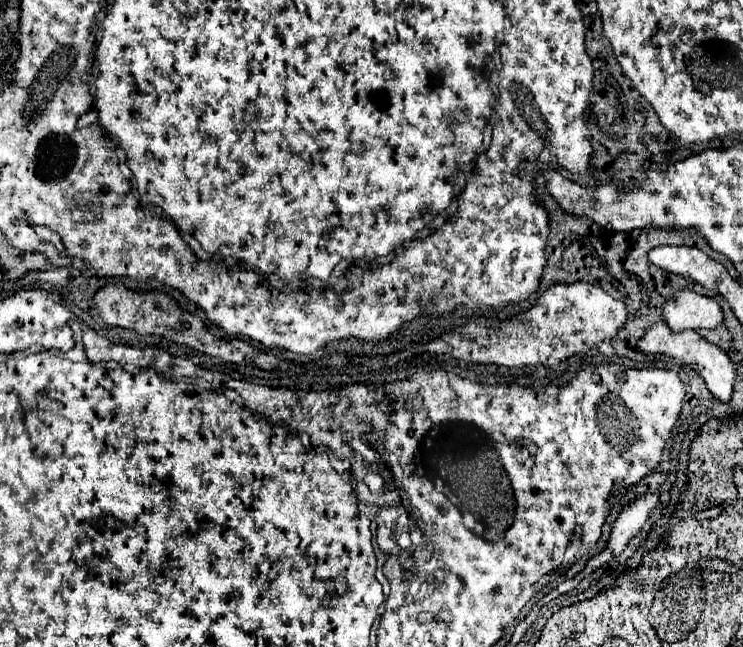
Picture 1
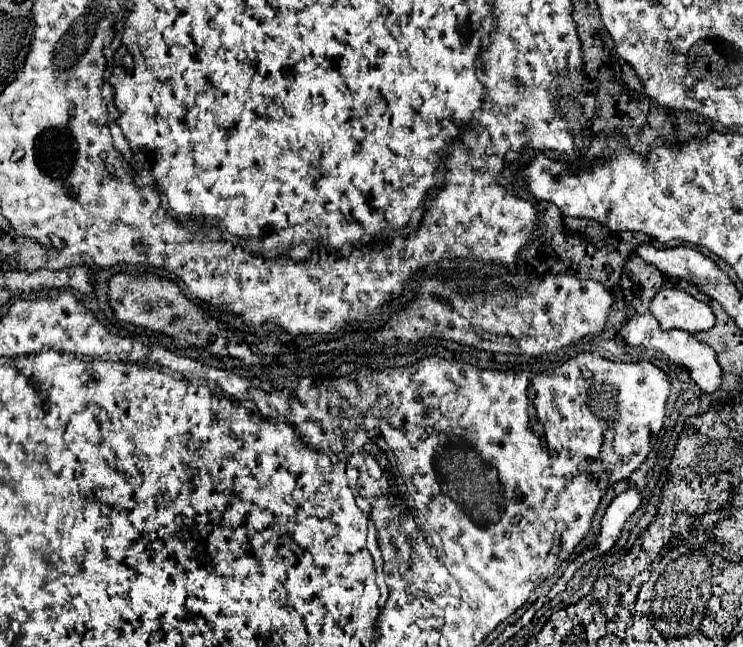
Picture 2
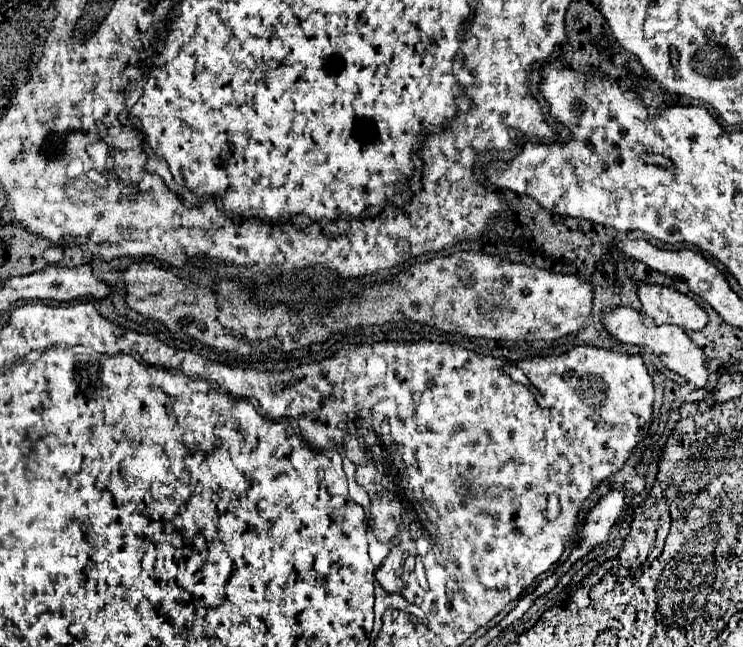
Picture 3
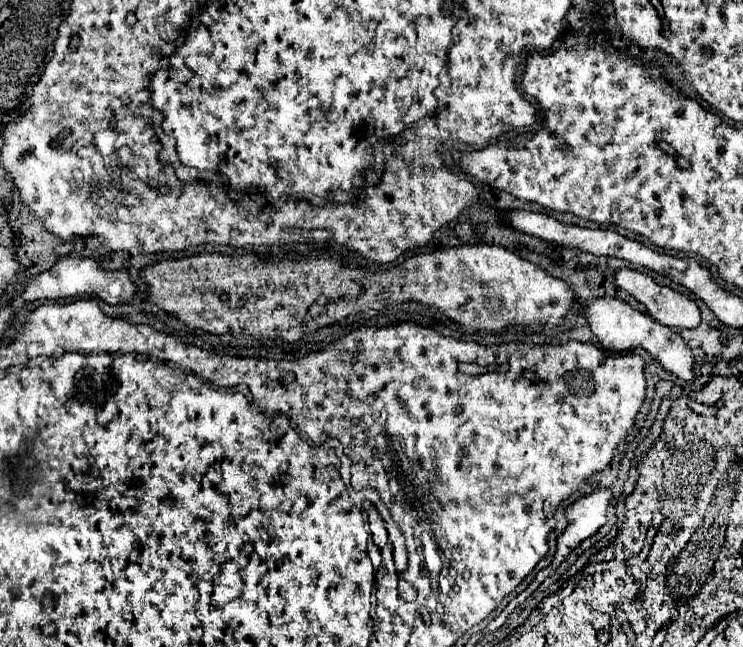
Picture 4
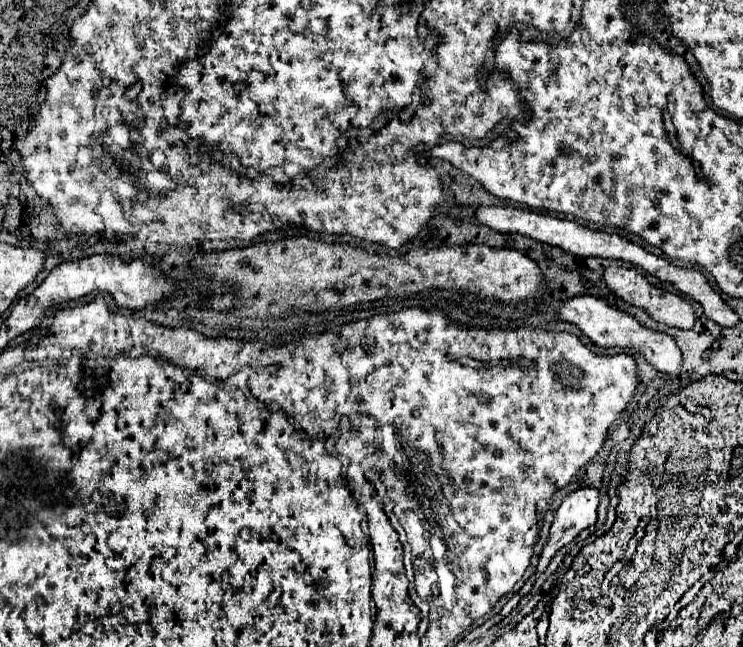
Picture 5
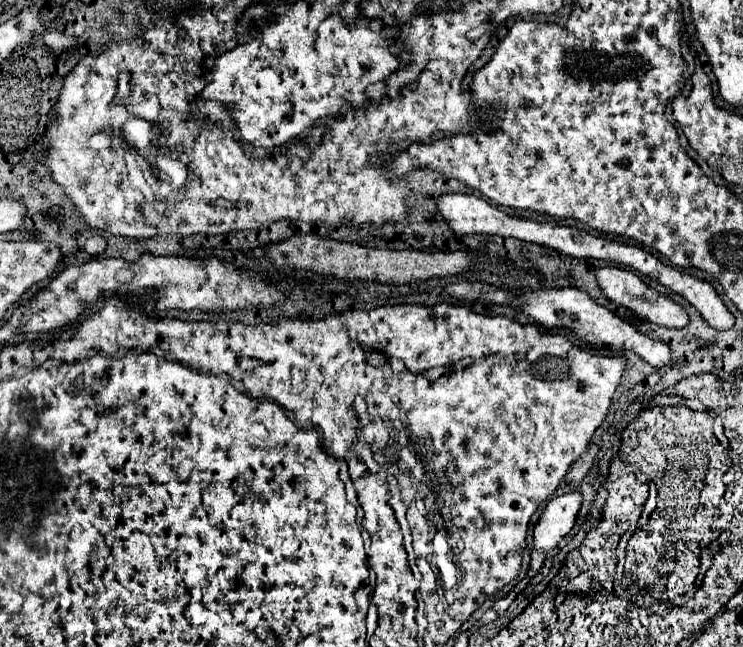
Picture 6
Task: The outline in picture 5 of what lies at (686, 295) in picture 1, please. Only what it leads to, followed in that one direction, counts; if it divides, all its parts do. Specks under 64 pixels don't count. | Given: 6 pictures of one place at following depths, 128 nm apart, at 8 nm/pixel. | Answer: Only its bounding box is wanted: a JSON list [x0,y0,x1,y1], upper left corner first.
[604,266,696,328]

